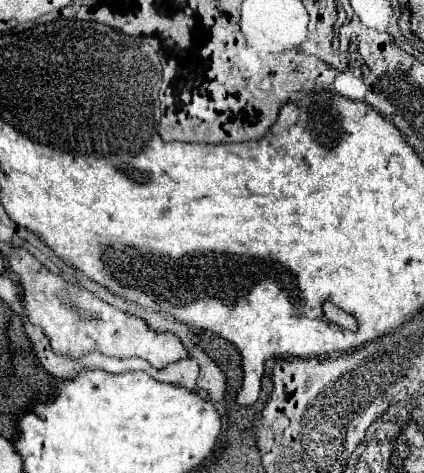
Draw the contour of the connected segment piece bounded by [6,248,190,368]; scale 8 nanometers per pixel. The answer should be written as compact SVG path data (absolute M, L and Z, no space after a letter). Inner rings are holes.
M8 248L6 260L10 270L24 286L24 304L32 324L38 324L50 338L52 350L64 356L82 358L86 352L100 352L112 358L142 358L154 368L166 368L172 362L188 358L188 350L182 340L172 332L156 332L136 314L122 312L104 302L86 288L74 286L64 278L52 274L42 266L28 250Z

